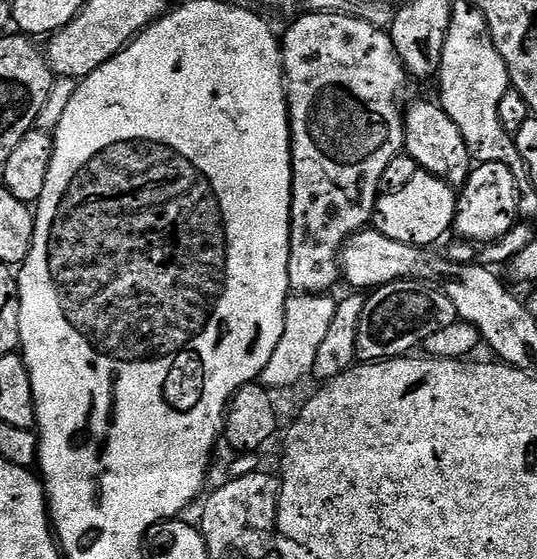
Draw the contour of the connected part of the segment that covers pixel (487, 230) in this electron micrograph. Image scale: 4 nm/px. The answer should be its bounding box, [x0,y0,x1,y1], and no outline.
[453,163,519,243]

